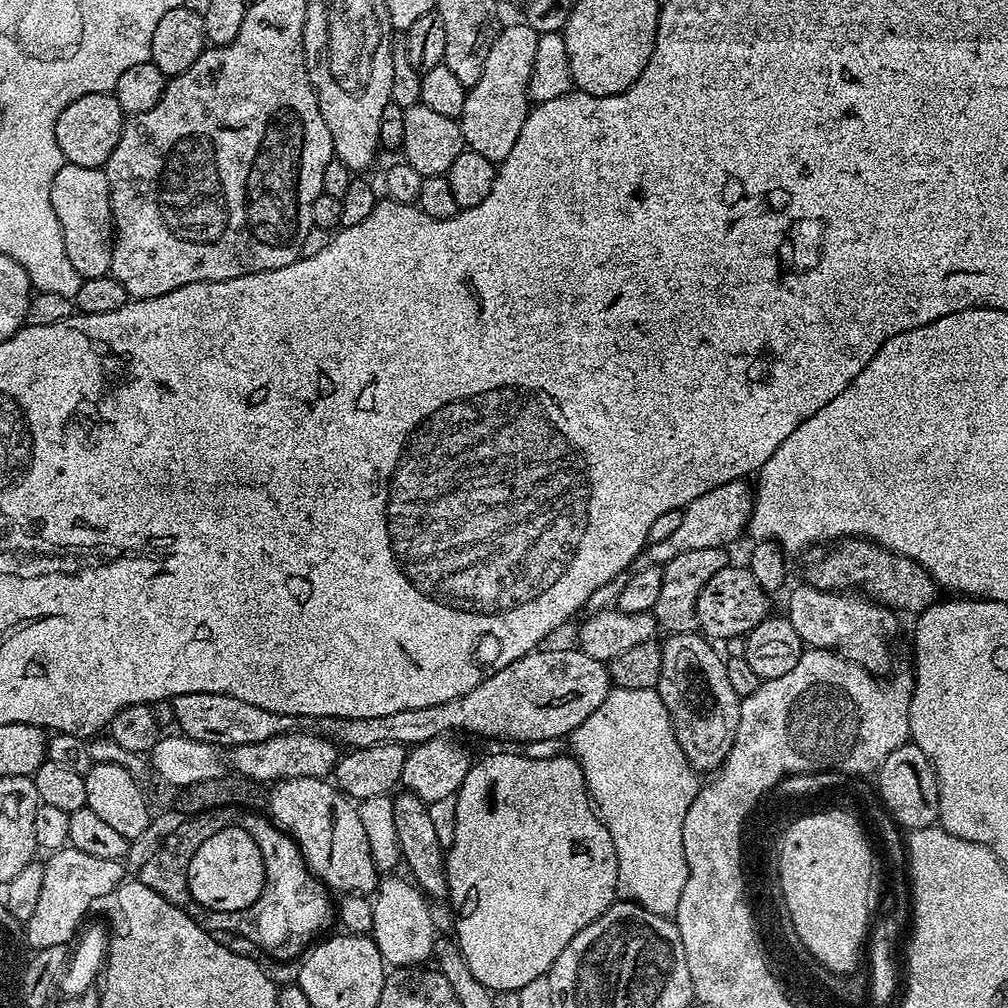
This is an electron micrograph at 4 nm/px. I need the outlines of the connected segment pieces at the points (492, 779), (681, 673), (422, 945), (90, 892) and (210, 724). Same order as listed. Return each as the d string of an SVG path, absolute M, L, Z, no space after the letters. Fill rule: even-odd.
M496 752L485 760L480 760L469 767L462 786L457 790L456 821L452 824L452 845L446 848L444 869L448 875L448 896L456 907L456 933L454 939L464 955L466 966L470 966L470 974L482 982L482 986L491 988L493 993L519 992L526 982L534 982L534 978L547 976L554 966L558 954L570 946L570 938L578 934L578 930L586 930L594 918L601 916L611 904L617 903L616 883L618 882L618 854L614 850L614 838L610 838L610 830L600 821L588 794L588 783L582 774L582 766L571 755L565 756L519 756L516 752Z
M673 632L667 639L668 641L663 641L662 644L662 674L658 678L655 689L670 714L674 734L688 761L692 763L697 773L715 773L734 746L742 697L734 694L734 690L730 687L730 678L726 678L725 657L720 652L716 653L711 648L713 645L703 635L696 632Z
M383 877L377 885L373 899L374 922L371 933L387 965L411 967L423 963L435 951L434 920L424 894L411 881L398 877Z
M71 846L60 848L47 859L43 861L44 873L38 906L26 921L26 938L28 936L29 949L32 950L68 944L81 931L85 923L84 915L92 912L92 903L110 894L126 880L125 865L121 861L90 858L90 854L82 854L82 850Z
M182 694L172 699L172 706L173 718L183 735L213 746L228 744L233 749L250 742L266 742L266 738L274 738L283 732L295 732L298 728L297 717L262 710L262 706L250 706L250 702L230 698L230 694Z

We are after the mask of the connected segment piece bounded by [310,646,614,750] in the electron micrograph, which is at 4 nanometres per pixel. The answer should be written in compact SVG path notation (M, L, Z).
M576 646L572 648L548 647L541 647L537 651L510 662L510 666L478 682L478 686L474 686L470 694L450 698L450 702L442 702L438 706L422 706L422 710L398 710L398 714L382 714L382 718L317 716L311 721L311 731L336 741L337 745L348 750L378 746L386 742L405 746L421 744L427 740L433 740L435 736L451 733L451 728L456 732L474 732L478 736L505 736L508 740L556 740L559 736L571 737L572 731L582 726L582 722L586 722L586 718L590 718L590 714L594 714L594 710L598 710L602 702L606 702L608 693L612 691L614 685L605 661L590 658L590 654L581 652Z

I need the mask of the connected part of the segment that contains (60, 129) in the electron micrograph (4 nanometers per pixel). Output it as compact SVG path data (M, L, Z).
M112 92L86 94L70 102L70 106L66 106L62 114L58 114L58 122L54 126L56 141L65 161L74 166L103 168L110 154L114 154L114 146L118 146L118 138L122 138L125 119L124 110Z

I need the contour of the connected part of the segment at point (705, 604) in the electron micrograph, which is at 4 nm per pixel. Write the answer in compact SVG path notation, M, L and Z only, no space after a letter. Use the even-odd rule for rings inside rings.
M729 566L718 570L718 574L714 574L714 578L706 582L706 586L702 586L702 594L698 594L696 613L699 631L705 637L719 642L735 636L745 637L750 630L754 630L754 626L758 626L758 622L770 615L768 600L769 593L764 592L762 586L758 586L758 578L754 578L747 566Z

